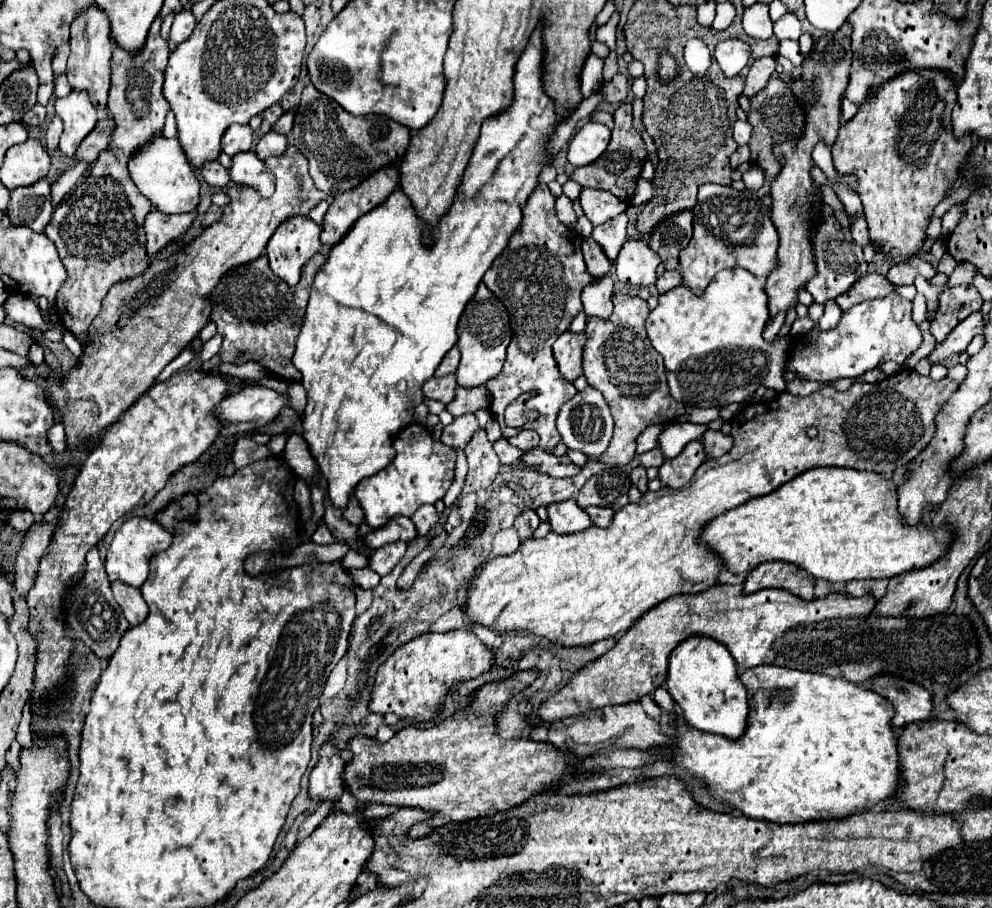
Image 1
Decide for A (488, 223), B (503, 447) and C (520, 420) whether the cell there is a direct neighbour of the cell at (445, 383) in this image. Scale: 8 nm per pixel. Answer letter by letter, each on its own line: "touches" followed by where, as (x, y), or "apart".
A: touches (423, 383)
B: apart
C: apart

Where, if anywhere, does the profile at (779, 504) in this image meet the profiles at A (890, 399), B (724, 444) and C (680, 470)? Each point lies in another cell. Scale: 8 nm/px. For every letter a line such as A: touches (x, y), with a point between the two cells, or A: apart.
A: touches (769, 493)
B: apart
C: apart

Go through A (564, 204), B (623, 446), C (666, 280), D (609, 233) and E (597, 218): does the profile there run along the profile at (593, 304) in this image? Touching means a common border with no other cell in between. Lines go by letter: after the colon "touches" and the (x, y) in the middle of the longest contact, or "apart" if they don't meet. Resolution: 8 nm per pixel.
A: apart
B: touches (610, 314)
C: apart
D: apart
E: apart

